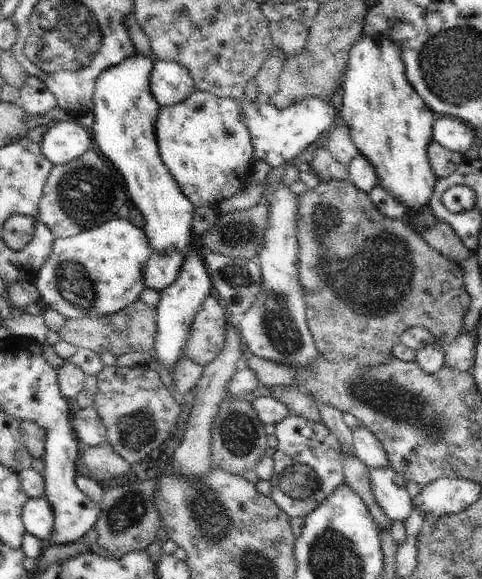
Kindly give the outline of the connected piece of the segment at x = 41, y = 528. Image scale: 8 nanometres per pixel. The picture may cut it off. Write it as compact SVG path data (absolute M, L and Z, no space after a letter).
M45 497L30 498L23 507L21 518L25 530L46 544L52 535L54 525L53 509Z

